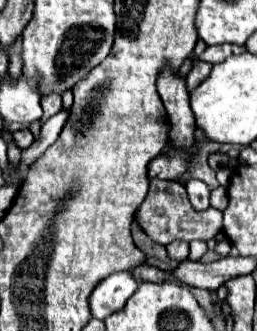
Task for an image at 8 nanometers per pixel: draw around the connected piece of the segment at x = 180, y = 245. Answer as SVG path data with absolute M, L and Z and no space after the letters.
M173 241L167 245L167 253L169 253L169 259L181 263L189 257L189 243L185 241Z

